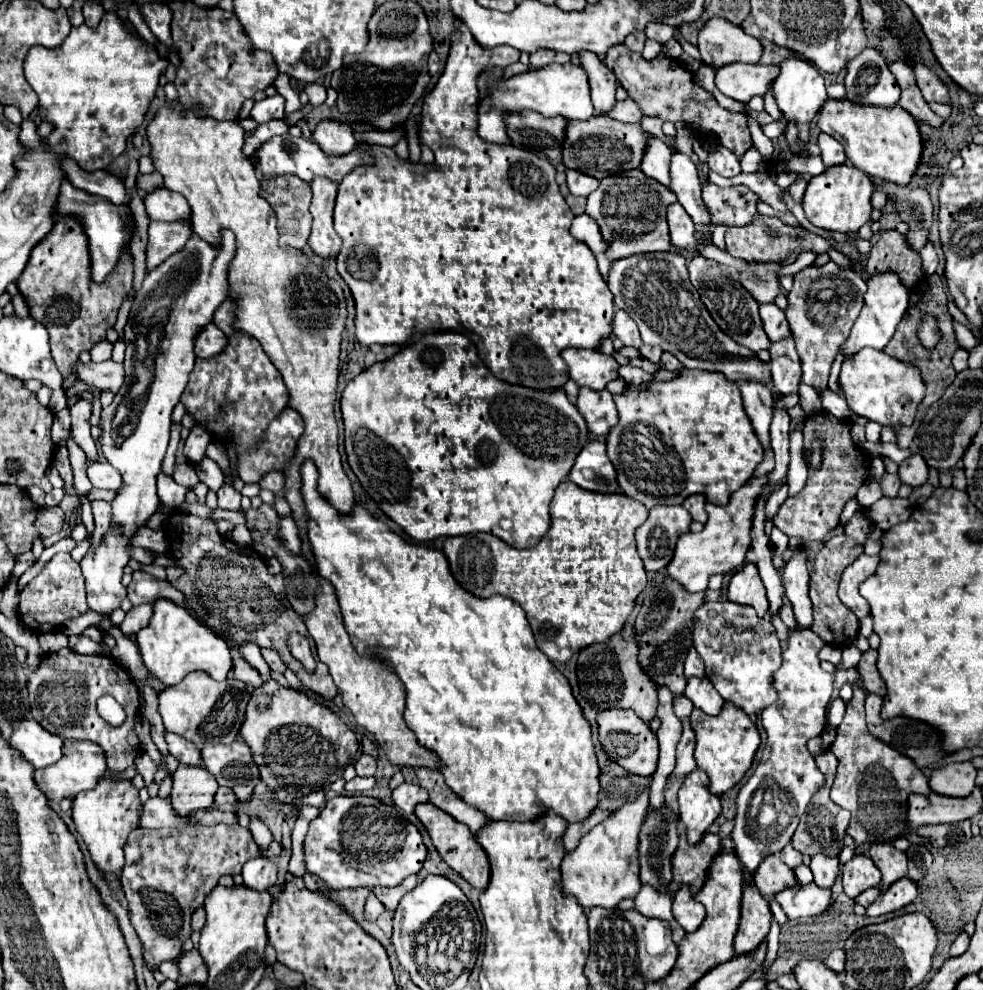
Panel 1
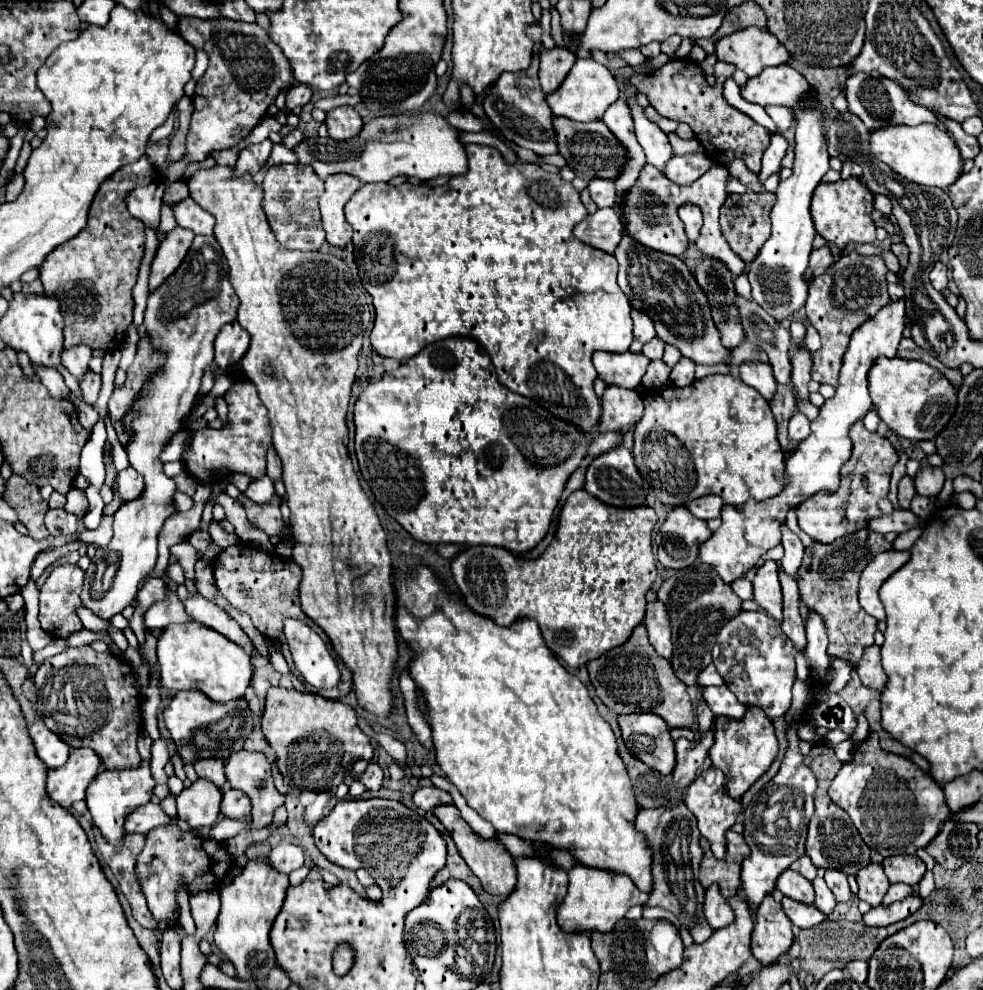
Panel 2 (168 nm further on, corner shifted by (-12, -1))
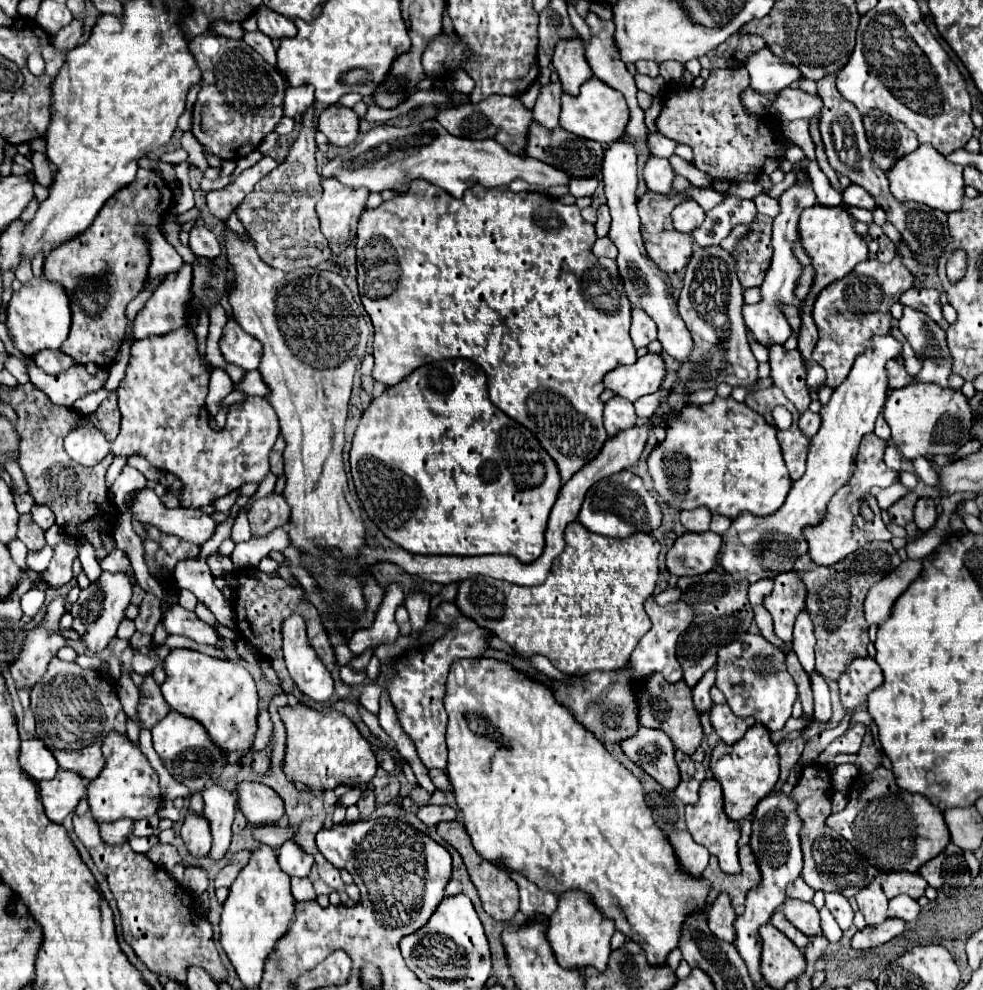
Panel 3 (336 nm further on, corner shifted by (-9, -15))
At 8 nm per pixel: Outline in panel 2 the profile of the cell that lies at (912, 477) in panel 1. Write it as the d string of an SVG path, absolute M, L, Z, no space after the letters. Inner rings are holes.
M921 467L915 475L915 489L919 495L935 497L943 487L945 475L941 467Z

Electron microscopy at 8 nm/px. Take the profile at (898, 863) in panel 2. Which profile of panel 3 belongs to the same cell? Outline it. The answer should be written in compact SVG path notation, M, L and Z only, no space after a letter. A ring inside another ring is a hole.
M894 871L894 873L886 873L884 881L882 881L882 889L884 895L888 899L906 893L912 899L920 899L926 891L928 883L924 883L924 879L918 873L908 873L908 871Z

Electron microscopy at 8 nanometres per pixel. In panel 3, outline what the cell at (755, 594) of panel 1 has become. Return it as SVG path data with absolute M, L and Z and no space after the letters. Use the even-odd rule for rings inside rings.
M796 571L782 573L774 579L772 593L764 599L764 607L770 611L774 619L774 631L776 635L790 643L792 641L792 629L794 621L800 615L800 611L806 609L806 587Z

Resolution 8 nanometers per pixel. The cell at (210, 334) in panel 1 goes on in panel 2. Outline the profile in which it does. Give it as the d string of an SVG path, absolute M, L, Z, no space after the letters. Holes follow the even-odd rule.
M237 321L223 325L215 339L215 363L223 369L237 365L249 347L249 339L251 335Z

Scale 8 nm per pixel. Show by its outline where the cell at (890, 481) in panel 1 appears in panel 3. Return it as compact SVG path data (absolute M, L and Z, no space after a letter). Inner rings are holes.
M910 491L906 497L902 497L898 503L894 503L894 505L888 509L892 521L898 523L898 525L906 525L906 523L914 521L914 505L916 505L918 499L920 499L920 497Z

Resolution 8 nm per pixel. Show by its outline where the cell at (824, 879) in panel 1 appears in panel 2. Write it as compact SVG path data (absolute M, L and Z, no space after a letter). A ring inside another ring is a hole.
M827 869L824 880L827 887L833 891L837 901L849 901L851 899L851 889L849 889L849 883L847 883L847 875L843 871Z

